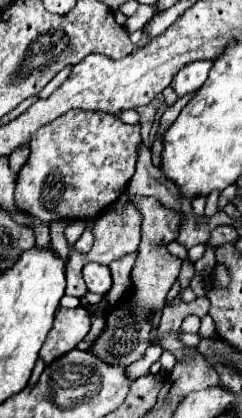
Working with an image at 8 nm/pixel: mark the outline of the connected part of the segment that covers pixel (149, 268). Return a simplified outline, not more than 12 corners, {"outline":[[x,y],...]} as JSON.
{"outline":[[131,195],[141,243],[131,289],[87,353],[115,367],[145,355],[151,319],[181,269],[165,249],[181,215]]}

